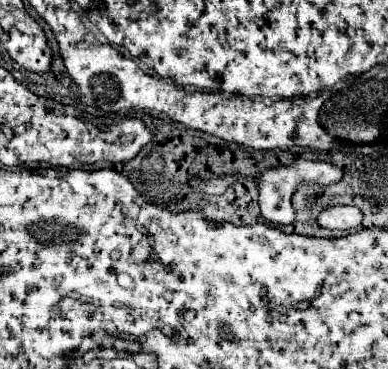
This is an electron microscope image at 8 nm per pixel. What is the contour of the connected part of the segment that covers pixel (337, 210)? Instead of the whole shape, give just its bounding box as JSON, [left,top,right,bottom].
[319,205,361,231]

